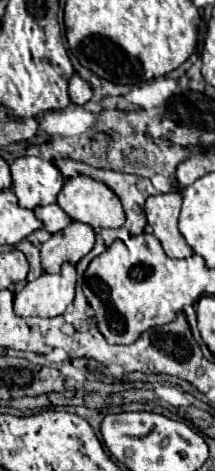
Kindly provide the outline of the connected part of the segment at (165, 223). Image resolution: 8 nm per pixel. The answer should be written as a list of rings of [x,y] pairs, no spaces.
[[[180,192],[156,194],[146,200],[146,218],[154,230],[154,236],[160,240],[164,252],[170,258],[188,258],[194,250],[186,244],[184,236],[178,230],[178,216],[182,208]]]

